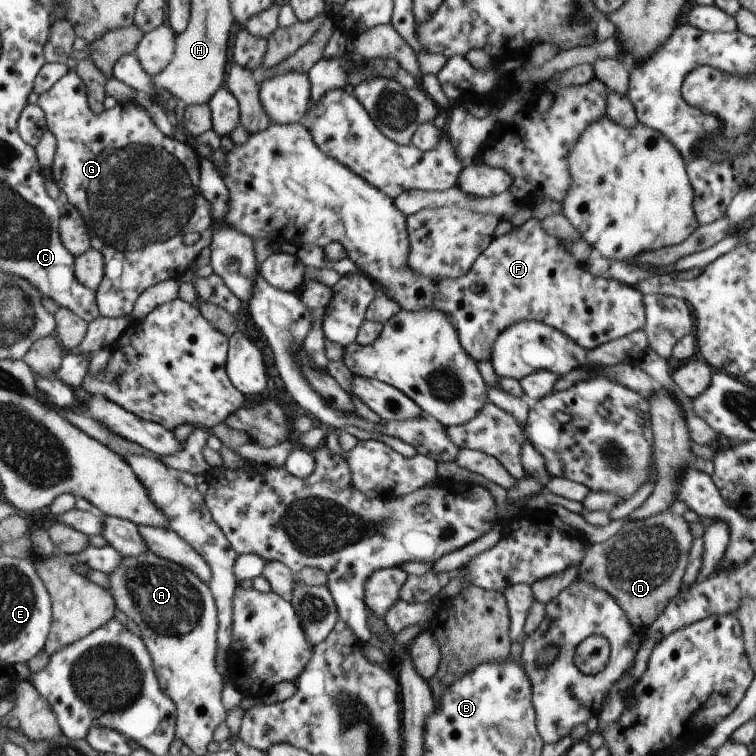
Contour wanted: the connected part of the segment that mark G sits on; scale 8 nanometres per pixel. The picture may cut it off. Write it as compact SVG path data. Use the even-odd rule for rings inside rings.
M74 70L64 74L50 90L39 94L37 105L44 111L48 131L56 136L57 147L53 163L50 166L53 182L59 187L59 190L66 194L68 197L67 202L70 202L72 206L78 207L83 212L84 219L88 223L88 227L90 227L91 248L100 250L106 260L104 286L99 286L94 294L98 299L99 310L103 316L127 318L134 312L135 301L151 286L171 278L188 278L188 274L192 274L192 270L196 270L196 266L200 266L200 258L204 258L204 250L208 250L208 246L212 246L214 217L212 216L211 202L204 198L203 191L200 190L200 158L197 156L195 149L187 142L180 142L164 136L154 124L154 121L150 120L146 110L140 104L136 104L135 101L124 101L118 103L112 109L103 110L102 113L96 114L88 103L87 88L84 86L84 81ZM192 232L200 234L200 240L194 246L186 246L184 244L184 235Z

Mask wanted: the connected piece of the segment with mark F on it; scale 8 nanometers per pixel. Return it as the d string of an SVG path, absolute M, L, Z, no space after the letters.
M304 122L271 124L264 132L252 134L244 146L235 145L226 153L222 168L224 170L219 172L222 172L224 184L231 192L231 209L228 210L228 218L222 218L220 224L236 226L236 230L242 230L252 239L281 238L290 240L298 247L312 244L324 248L334 241L342 242L347 257L402 310L418 312L424 308L438 308L440 312L444 311L458 329L457 338L474 362L491 362L496 338L508 326L525 320L544 322L557 328L583 349L594 349L646 326L643 294L636 287L590 274L583 262L576 260L564 248L564 240L549 235L542 228L540 219L534 216L505 235L494 237L470 270L452 283L432 281L416 274L408 268L410 240L407 217L396 208L394 199L324 154L316 146Z

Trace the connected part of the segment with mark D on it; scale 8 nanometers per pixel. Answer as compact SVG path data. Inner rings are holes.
M672 510L632 520L606 541L588 545L578 579L608 592L624 610L632 626L644 631L680 592L692 540L690 523Z

